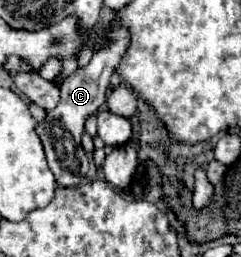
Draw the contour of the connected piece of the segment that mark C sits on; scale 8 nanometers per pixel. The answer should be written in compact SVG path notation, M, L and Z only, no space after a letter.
M122 23L114 25L114 29L108 29L104 37L106 43L92 55L90 63L82 69L76 69L60 83L60 103L52 111L46 111L46 119L36 125L36 133L42 141L48 167L54 173L56 183L60 187L76 187L86 177L88 157L86 151L82 149L84 123L88 117L96 115L98 109L106 103L110 77L116 71L118 63L122 61L126 49L130 47L130 31Z

